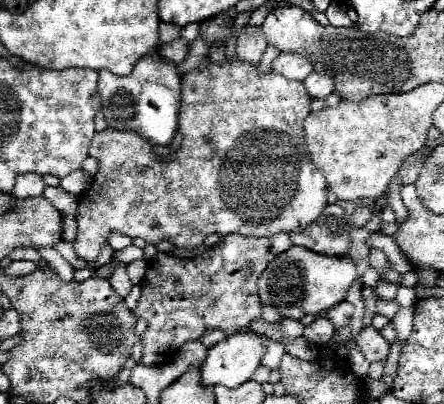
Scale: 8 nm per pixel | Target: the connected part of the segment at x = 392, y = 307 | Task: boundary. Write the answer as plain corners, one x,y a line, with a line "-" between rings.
378,296
376,302
378,302
376,312
382,314
382,316
386,316
386,318
392,318
392,316
398,312
398,302
396,302
396,300
384,300
384,298

